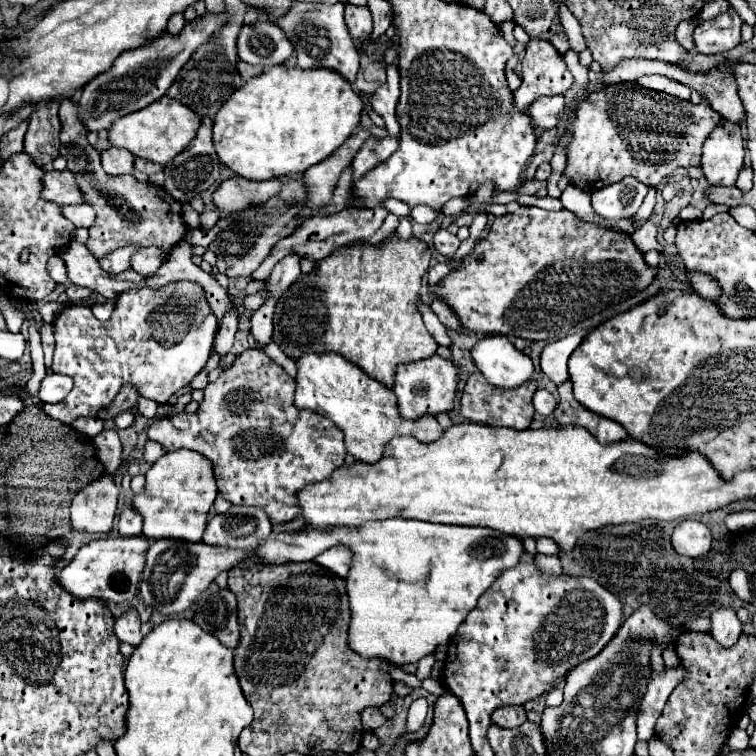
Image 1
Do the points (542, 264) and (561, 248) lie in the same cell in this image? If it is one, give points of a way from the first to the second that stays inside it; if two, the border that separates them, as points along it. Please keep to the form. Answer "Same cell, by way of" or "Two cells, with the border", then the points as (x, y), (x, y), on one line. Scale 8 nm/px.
Same cell, by way of (547, 251)

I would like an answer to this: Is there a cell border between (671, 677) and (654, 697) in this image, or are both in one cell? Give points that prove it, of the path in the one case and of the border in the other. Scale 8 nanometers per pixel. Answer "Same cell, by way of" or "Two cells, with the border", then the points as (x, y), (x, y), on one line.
Same cell, by way of (653, 689)

